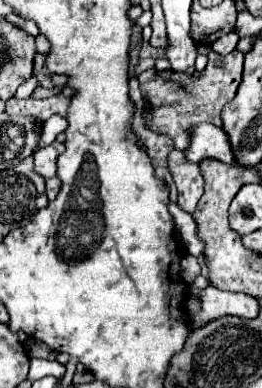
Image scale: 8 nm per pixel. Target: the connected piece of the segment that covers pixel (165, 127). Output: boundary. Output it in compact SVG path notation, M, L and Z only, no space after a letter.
M214 51L208 53L208 65L202 73L194 73L192 77L176 71L156 71L148 69L138 75L140 91L144 103L148 103L148 113L150 119L144 117L144 125L160 135L168 135L174 141L174 149L186 149L188 145L188 129L190 125L198 123L212 123L212 125L222 125L220 111L222 107L234 99L236 89L242 81L242 63L244 55L240 51L232 51L228 55L218 55Z

